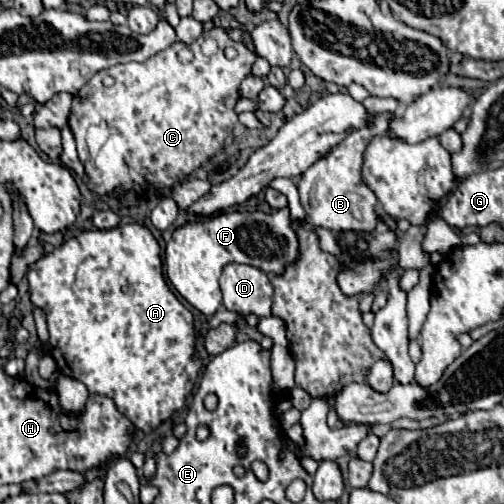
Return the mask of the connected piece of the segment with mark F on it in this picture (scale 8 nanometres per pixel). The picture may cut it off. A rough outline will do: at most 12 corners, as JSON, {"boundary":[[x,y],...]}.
{"boundary":[[288,209],[232,211],[176,227],[166,275],[210,317],[226,263],[298,261]]}

